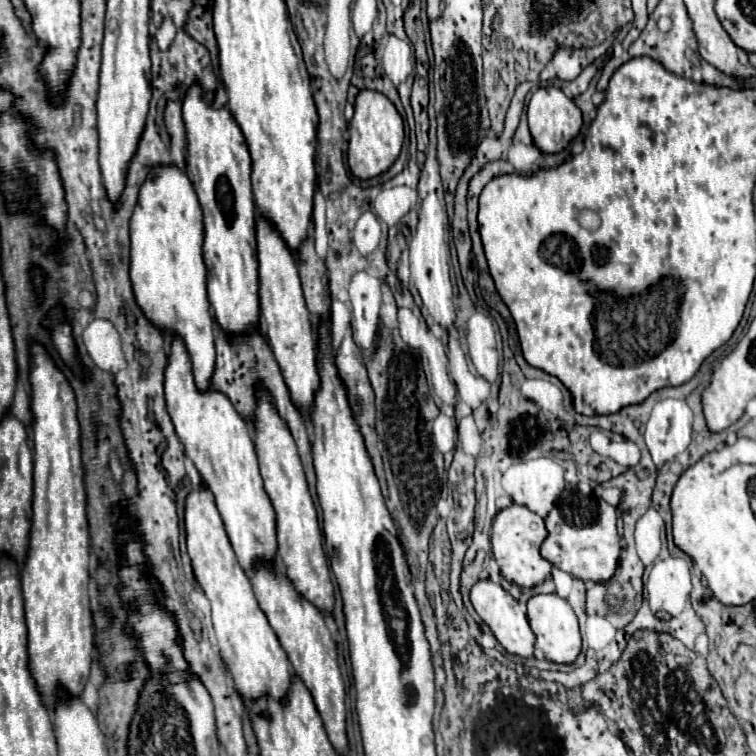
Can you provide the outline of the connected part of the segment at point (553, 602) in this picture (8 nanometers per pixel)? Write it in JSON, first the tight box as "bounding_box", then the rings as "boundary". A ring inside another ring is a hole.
{"bounding_box":[527,594,581,664],"boundary":[[[537,594],[527,602],[527,618],[537,636],[537,648],[545,654],[549,662],[555,664],[573,664],[581,652],[581,634],[579,622],[567,600],[557,594]]]}

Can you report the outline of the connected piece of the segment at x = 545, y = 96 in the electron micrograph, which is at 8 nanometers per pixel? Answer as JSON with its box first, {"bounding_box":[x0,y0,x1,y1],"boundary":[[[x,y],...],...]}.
{"bounding_box":[527,86,583,154],"boundary":[[[553,86],[539,88],[533,92],[533,96],[529,100],[527,118],[529,118],[529,130],[533,136],[533,144],[543,154],[557,154],[557,152],[565,150],[567,144],[579,134],[579,130],[583,126],[581,110],[575,106],[575,102],[569,100],[559,88],[553,88]]]}

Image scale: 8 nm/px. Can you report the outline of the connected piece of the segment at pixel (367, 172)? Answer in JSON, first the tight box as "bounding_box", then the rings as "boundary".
{"bounding_box":[347,90,403,180],"boundary":[[[361,90],[355,100],[355,116],[349,122],[347,164],[355,178],[369,180],[393,166],[403,146],[403,120],[393,102],[381,92]]]}

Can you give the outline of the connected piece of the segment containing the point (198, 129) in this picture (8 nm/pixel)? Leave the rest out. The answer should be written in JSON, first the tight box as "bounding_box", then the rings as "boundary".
{"bounding_box":[183,84,259,332],"boundary":[[[195,84],[189,88],[183,102],[183,120],[187,128],[187,176],[199,196],[205,216],[203,258],[207,266],[207,290],[213,306],[213,316],[223,332],[243,332],[251,324],[259,324],[259,278],[257,278],[257,240],[255,240],[255,200],[251,190],[251,156],[245,136],[241,134],[231,112],[215,110],[205,102],[203,90]]]}

